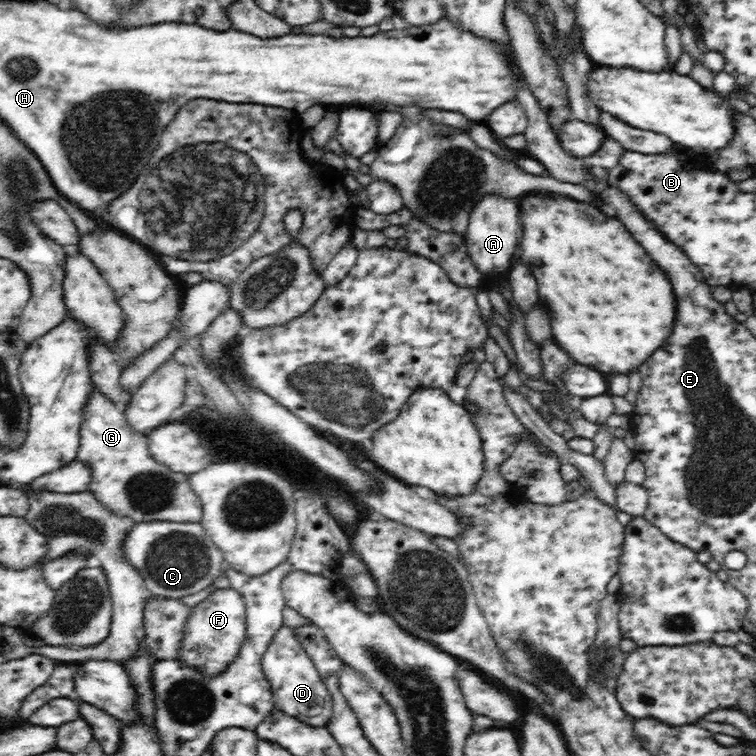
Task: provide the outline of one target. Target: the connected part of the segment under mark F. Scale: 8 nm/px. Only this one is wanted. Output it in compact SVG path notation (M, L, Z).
M232 588L216 589L208 598L199 602L192 610L176 660L199 670L206 678L225 672L228 665L238 656L246 636L245 601L243 596Z

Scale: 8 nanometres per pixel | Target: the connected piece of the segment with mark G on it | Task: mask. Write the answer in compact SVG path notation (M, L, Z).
M97 389L91 392L83 410L79 433L77 459L91 468L89 491L110 512L136 523L201 522L202 503L192 491L187 475L173 472L154 460L148 450L148 439L129 425L120 406Z

